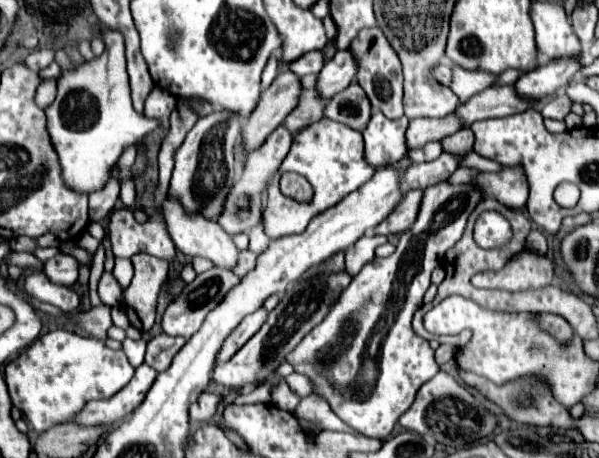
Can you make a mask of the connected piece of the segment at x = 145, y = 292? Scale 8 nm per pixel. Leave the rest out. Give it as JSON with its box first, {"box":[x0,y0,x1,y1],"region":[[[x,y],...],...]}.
{"box":[124,253,168,331],"region":[[[140,253],[132,257],[134,279],[124,293],[124,311],[132,325],[140,331],[150,331],[156,319],[158,295],[168,279],[168,263],[158,257]]]}

